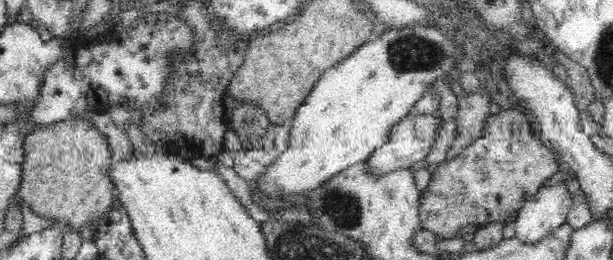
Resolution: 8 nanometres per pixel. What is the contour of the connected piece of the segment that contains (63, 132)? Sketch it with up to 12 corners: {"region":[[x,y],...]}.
{"region":[[89,118],[24,137],[16,198],[79,230],[111,209],[116,158]]}

